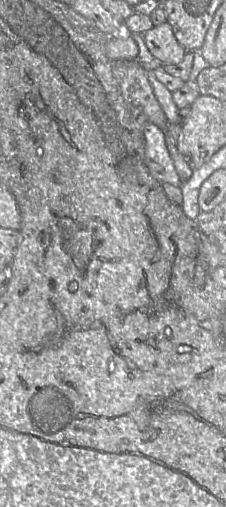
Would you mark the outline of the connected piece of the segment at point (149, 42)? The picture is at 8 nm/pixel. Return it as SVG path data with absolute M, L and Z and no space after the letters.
M168 22L154 26L141 36L159 64L179 64L183 61L187 50L178 42Z

